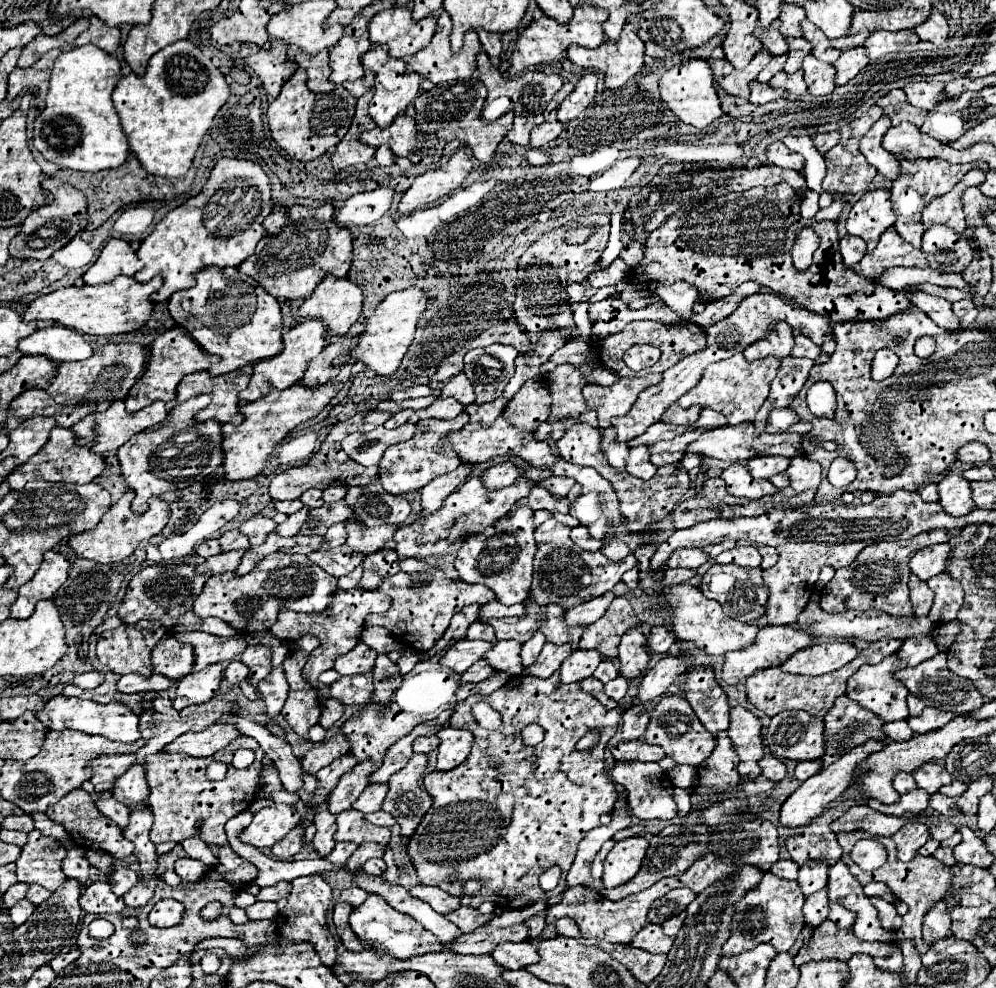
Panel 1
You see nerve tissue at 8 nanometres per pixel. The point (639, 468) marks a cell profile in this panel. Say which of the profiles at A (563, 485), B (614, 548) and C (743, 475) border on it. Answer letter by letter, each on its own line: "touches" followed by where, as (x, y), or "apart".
A: apart
B: apart
C: apart

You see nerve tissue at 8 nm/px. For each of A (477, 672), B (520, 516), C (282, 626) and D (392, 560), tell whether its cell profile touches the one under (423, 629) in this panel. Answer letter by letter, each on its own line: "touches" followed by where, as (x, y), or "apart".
A: apart
B: touches (480, 584)
C: touches (386, 609)
D: touches (387, 578)

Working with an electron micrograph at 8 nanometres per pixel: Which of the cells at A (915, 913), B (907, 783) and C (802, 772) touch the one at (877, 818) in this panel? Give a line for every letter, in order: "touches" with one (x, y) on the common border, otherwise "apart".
A: touches (858, 830)
B: apart
C: apart

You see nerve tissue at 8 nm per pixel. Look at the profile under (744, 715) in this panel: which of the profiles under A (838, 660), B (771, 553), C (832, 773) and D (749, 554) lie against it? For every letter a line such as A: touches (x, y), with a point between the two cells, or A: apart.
A: apart
B: apart
C: apart
D: apart

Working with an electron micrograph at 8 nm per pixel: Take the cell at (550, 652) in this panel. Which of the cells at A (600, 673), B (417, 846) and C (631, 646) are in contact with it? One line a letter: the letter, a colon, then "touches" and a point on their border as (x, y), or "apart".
A: apart
B: touches (539, 676)
C: apart

